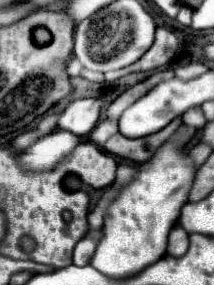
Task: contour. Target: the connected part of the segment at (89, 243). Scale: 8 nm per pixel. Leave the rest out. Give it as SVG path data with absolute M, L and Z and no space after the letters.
M95 232L95 234L87 234L77 246L75 246L75 252L73 252L73 264L77 266L85 266L91 262L91 256L95 252L95 246L101 238L101 232Z

